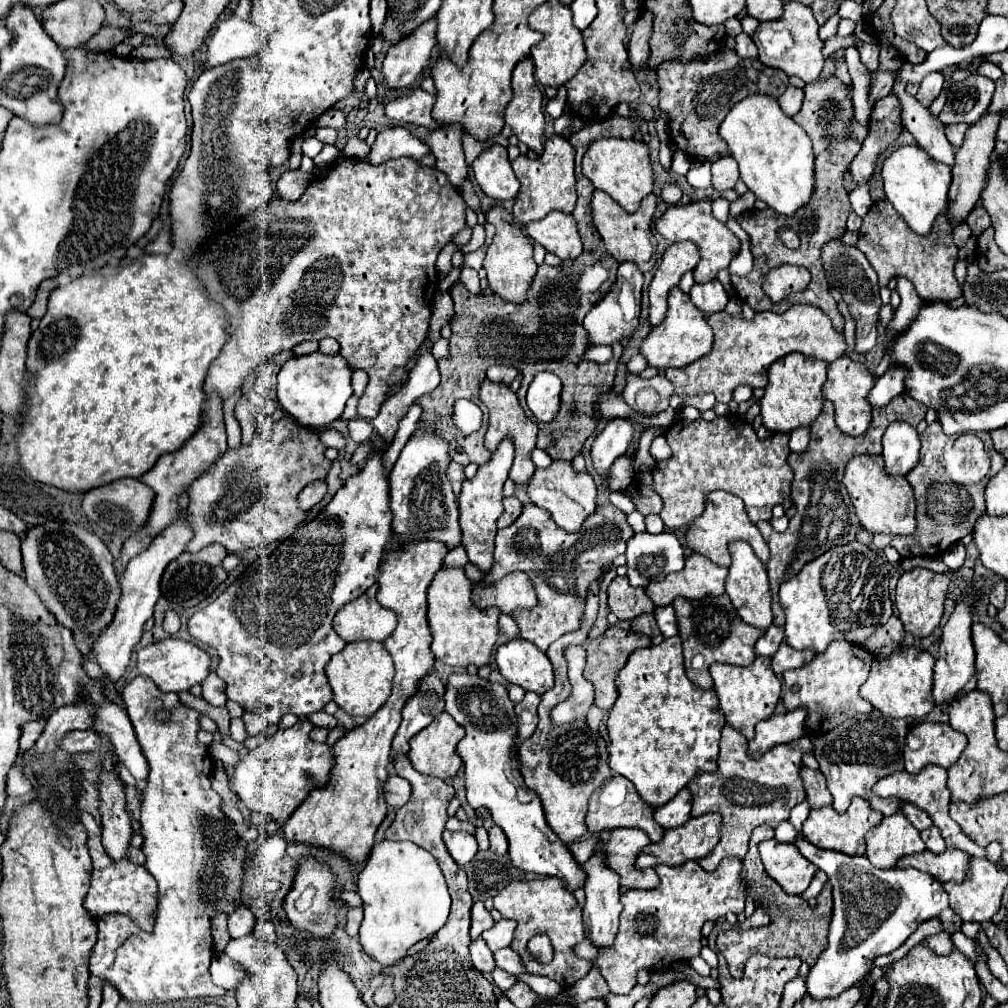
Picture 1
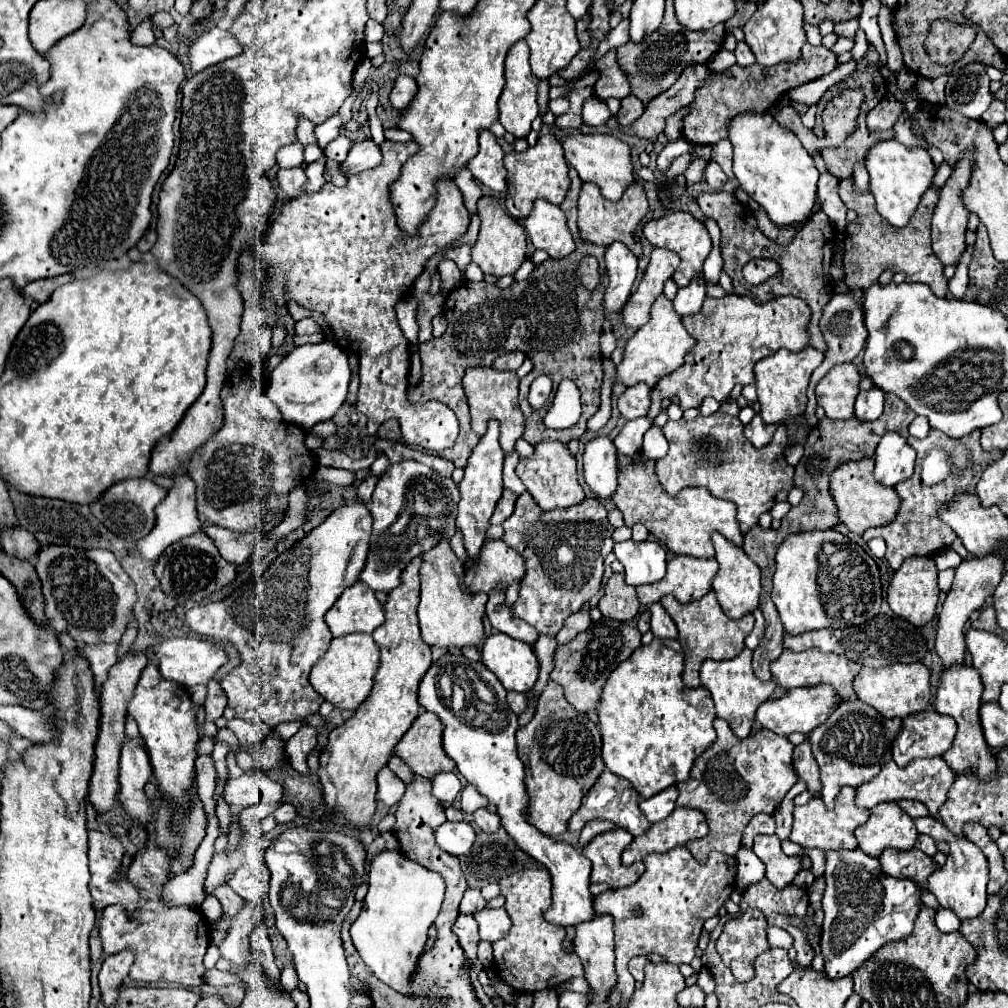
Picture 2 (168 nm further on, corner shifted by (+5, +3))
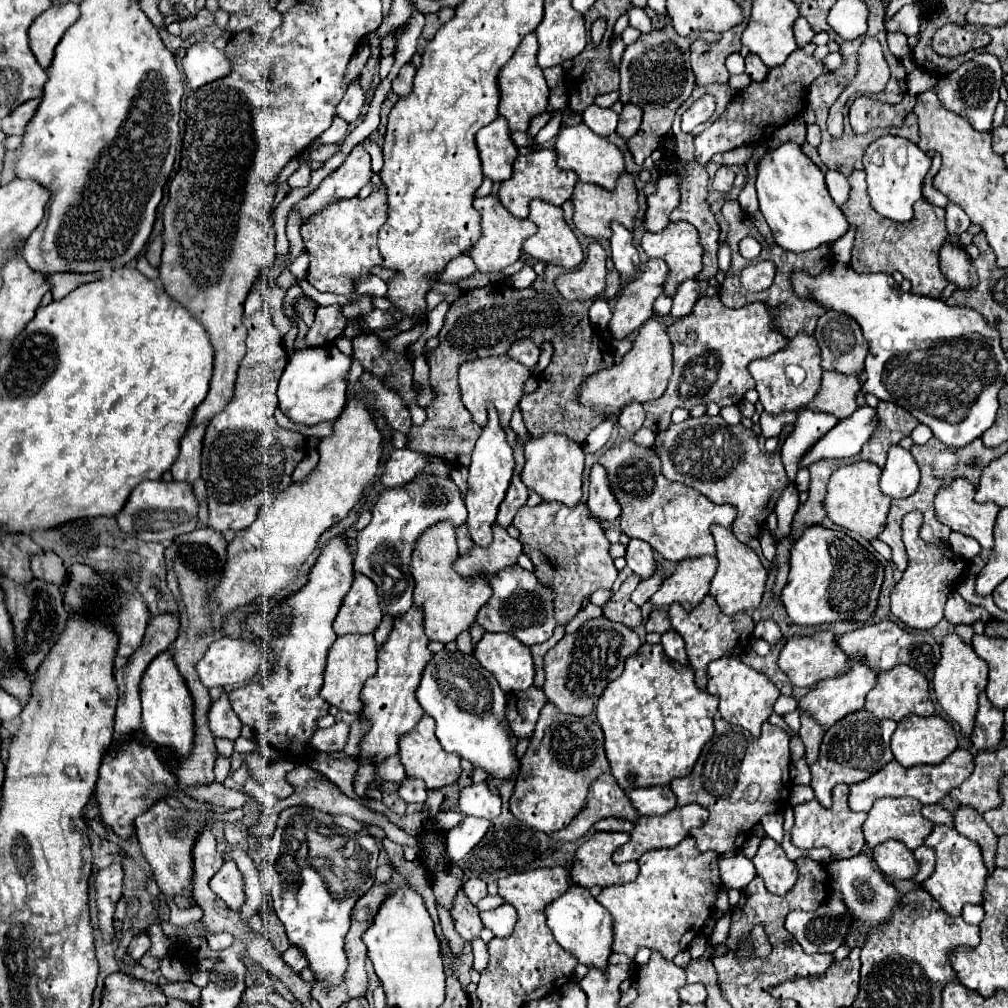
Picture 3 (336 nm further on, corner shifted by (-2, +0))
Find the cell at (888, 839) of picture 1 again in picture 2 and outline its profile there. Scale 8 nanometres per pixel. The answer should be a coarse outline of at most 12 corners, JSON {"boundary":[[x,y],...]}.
{"boundary":[[879,803],[855,829],[859,849],[911,849],[913,819],[895,803]]}

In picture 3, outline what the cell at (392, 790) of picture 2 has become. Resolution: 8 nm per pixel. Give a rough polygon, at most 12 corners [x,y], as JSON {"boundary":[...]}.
{"boundary":[[400,756],[378,760],[380,780],[402,782],[406,778]]}

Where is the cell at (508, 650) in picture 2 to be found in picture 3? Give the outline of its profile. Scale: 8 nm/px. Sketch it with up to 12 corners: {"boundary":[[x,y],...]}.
{"boundary":[[486,632],[474,658],[508,694],[534,682],[530,648]]}

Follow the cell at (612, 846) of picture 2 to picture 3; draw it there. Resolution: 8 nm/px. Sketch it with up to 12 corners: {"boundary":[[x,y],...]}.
{"boundary":[[594,832],[574,856],[570,882],[614,886],[638,876],[636,862],[614,864],[626,832]]}

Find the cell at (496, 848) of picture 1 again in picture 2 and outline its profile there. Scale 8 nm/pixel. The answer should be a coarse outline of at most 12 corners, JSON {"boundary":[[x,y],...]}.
{"boundary":[[477,809],[473,821],[485,833],[499,831],[499,815]]}

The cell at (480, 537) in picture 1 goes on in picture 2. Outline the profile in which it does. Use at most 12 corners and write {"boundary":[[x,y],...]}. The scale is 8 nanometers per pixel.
{"boundary":[[499,423],[473,449],[459,483],[457,529],[479,557],[503,493]]}

